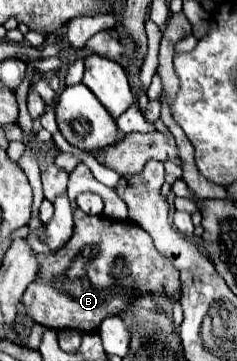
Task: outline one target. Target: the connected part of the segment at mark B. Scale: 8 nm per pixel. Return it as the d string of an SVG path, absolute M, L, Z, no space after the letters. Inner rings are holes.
M79 208L73 212L73 220L75 220L75 226L73 226L71 240L61 250L49 256L39 254L41 282L31 282L31 286L23 294L23 304L27 306L33 322L53 330L69 328L79 332L97 332L101 322L107 316L119 316L135 302L137 296L151 296L151 294L157 298L165 296L171 304L179 300L181 296L179 272L173 266L173 262L169 262L169 258L165 258L163 254L155 250L153 238L149 238L145 230L141 230L137 224L109 220L107 216L89 216ZM119 258L123 258L125 274L113 276L113 266Z

